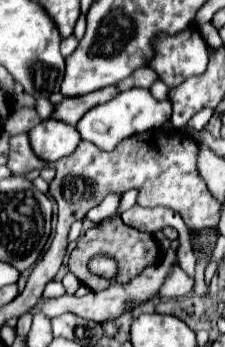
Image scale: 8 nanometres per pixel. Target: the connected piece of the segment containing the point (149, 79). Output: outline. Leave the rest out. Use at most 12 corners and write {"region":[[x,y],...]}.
{"region":[[136,68],[128,78],[118,82],[122,92],[136,84],[158,80],[152,68]]}

